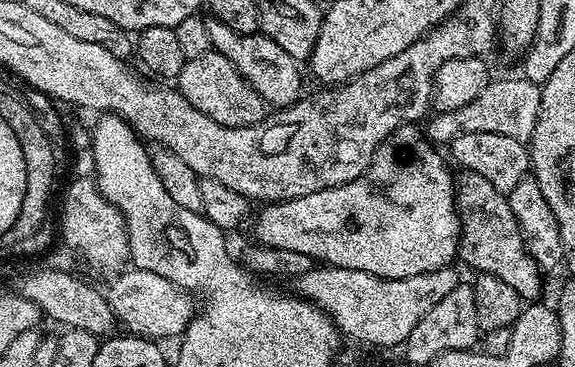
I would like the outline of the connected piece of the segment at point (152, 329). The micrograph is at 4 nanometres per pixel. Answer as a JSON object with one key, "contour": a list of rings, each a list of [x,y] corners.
{"contour":[[[128,268],[113,282],[116,283],[106,290],[106,299],[115,317],[121,323],[124,321],[132,329],[129,331],[133,335],[153,340],[179,339],[198,313],[197,303],[192,303],[193,295],[166,276],[158,276],[149,270]]]}

